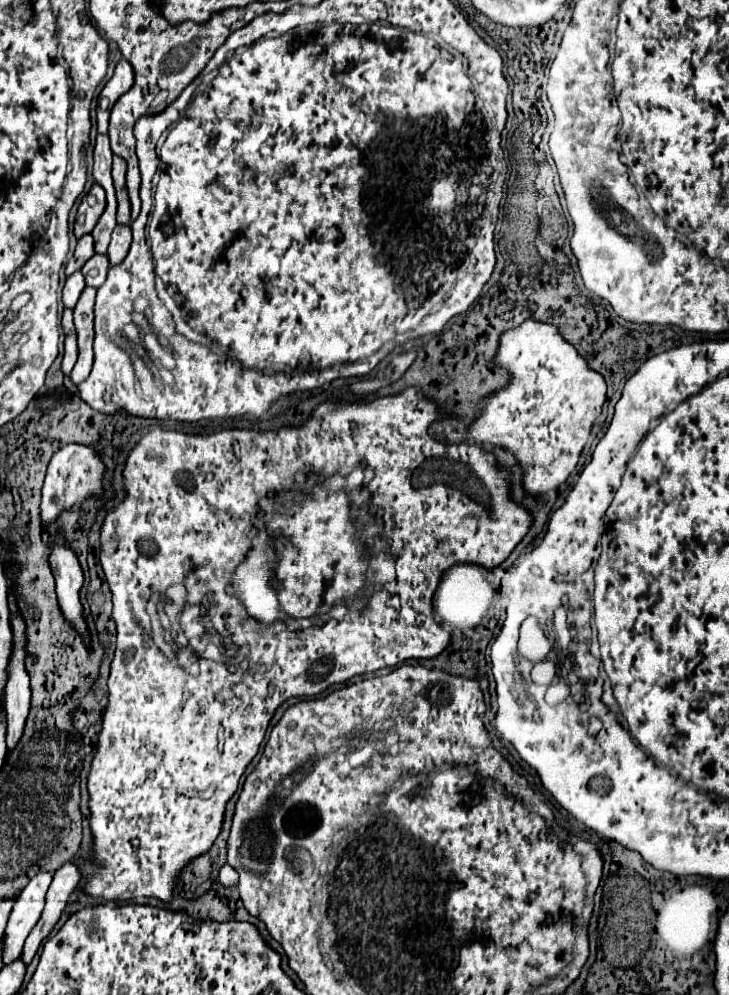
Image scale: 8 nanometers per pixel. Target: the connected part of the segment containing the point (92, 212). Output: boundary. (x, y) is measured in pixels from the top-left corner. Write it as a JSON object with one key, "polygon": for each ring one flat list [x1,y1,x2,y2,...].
{"polygon":[[94,184,78,206,78,214,76,214,76,222,74,222,76,238,82,238,84,234,92,232,92,228,96,226,98,218,104,212,104,206,106,206,104,188,100,184]]}

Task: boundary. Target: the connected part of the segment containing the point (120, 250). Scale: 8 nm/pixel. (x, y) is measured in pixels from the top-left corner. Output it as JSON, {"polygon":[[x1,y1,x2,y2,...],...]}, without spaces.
{"polygon":[[118,224,116,230,112,232,112,242,108,246,110,264,120,264,126,258,128,250,130,250,130,242,132,242,132,230,130,230,130,226]]}

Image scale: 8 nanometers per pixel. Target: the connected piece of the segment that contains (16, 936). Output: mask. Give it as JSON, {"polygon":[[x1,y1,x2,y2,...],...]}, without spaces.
{"polygon":[[42,870,28,882,28,886,20,892,8,926,6,926,6,946,4,946,4,964,10,964,22,954,22,946,30,930,40,920,40,910,44,910,44,894,52,882,54,874,48,870]]}

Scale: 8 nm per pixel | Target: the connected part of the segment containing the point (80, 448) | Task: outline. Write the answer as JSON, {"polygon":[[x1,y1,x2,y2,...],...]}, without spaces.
{"polygon":[[68,444,68,446,60,448,52,456,48,470,46,470,46,480,44,480,44,488,42,488,42,502,40,502,42,524,54,524,60,518,60,514,66,510,72,510,74,504,82,504,90,498,102,498,104,472,106,472,106,466,104,466,98,450,94,450,86,444]]}

